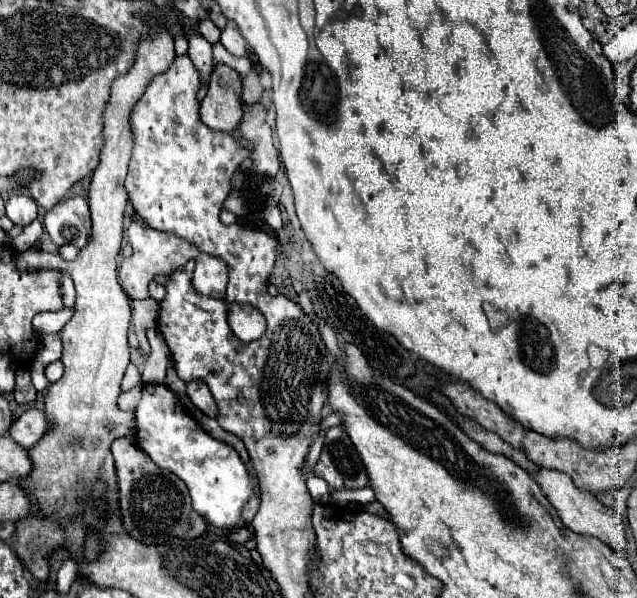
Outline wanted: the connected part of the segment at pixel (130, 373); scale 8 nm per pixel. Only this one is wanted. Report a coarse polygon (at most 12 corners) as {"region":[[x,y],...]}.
{"region":[[129,363],[123,377],[123,391],[133,389],[141,383],[137,367]]}

